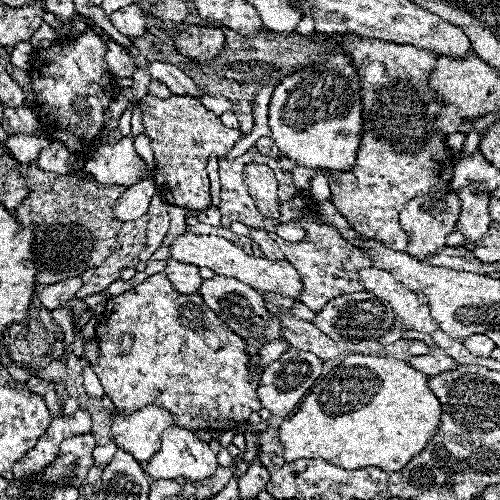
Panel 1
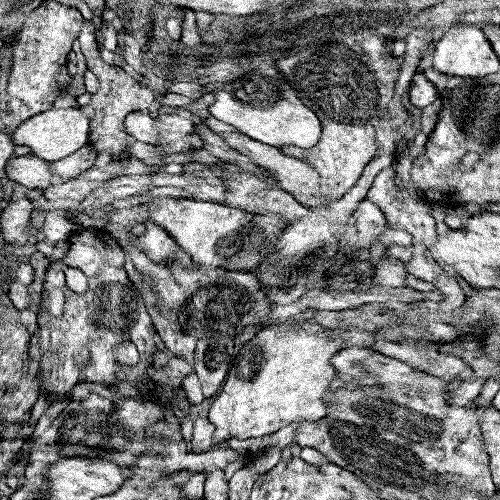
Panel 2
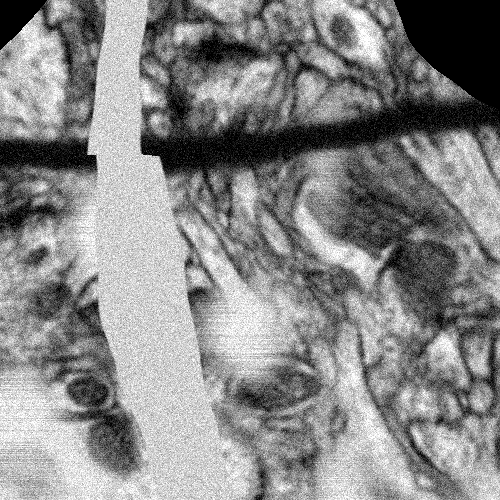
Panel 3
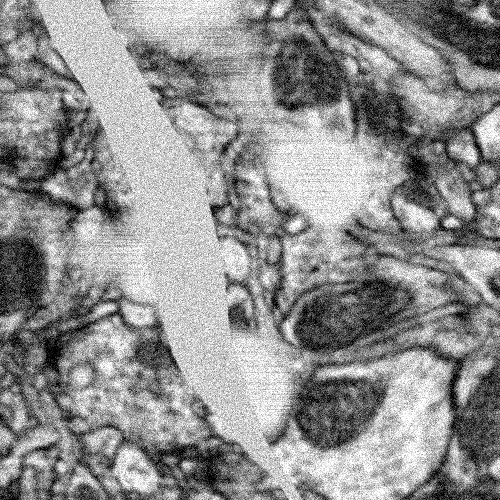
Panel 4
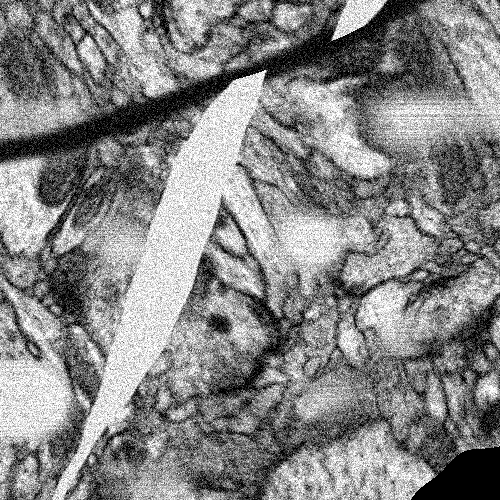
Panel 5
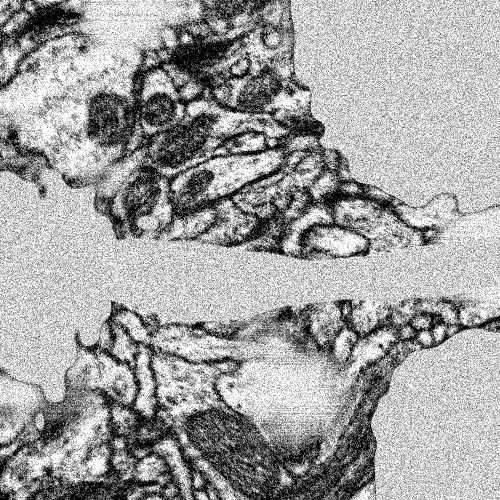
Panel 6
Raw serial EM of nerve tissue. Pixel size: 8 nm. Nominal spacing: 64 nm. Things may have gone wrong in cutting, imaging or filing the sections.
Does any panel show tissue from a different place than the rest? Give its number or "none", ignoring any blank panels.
none

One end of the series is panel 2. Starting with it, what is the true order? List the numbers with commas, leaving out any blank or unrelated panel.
2, 6, 5, 3, 1, 4

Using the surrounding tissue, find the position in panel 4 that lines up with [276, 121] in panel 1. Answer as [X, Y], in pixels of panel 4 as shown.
[273, 105]

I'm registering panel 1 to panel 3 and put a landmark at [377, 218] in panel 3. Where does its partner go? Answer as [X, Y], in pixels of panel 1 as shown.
[327, 90]

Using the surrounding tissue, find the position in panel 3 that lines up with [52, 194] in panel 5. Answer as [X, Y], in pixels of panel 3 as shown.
[94, 441]

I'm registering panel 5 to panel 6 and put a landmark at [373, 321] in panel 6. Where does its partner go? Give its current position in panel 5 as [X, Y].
[411, 229]

